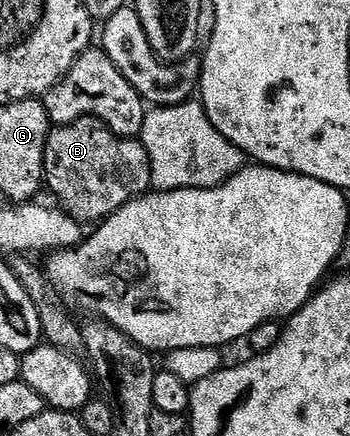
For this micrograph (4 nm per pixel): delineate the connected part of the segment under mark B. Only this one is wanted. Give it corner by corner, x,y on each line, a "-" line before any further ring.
97,118
59,124
52,129
51,135
47,138
45,186
48,191
51,189
64,202
62,205
67,214
76,222
99,224
117,213
125,204
129,204
135,198
143,197
152,189
149,156
145,152
142,141
117,136

